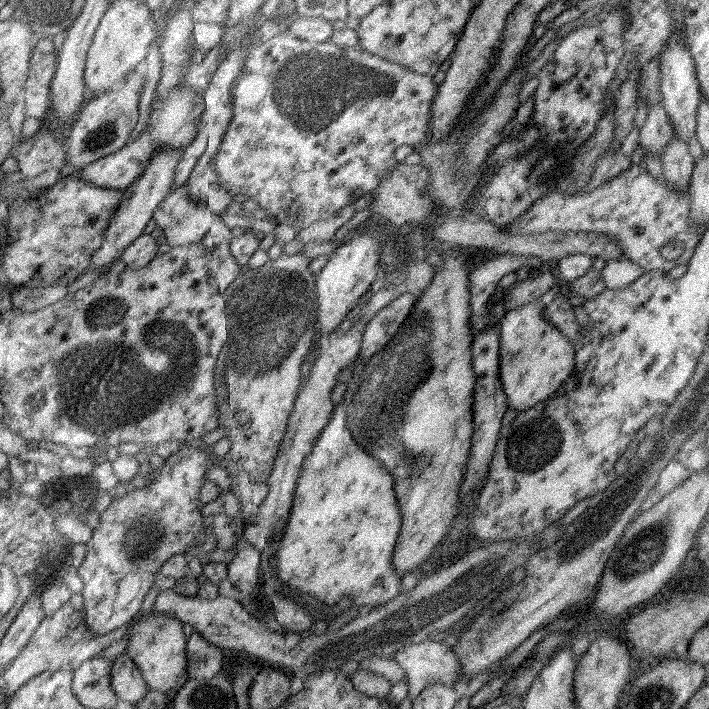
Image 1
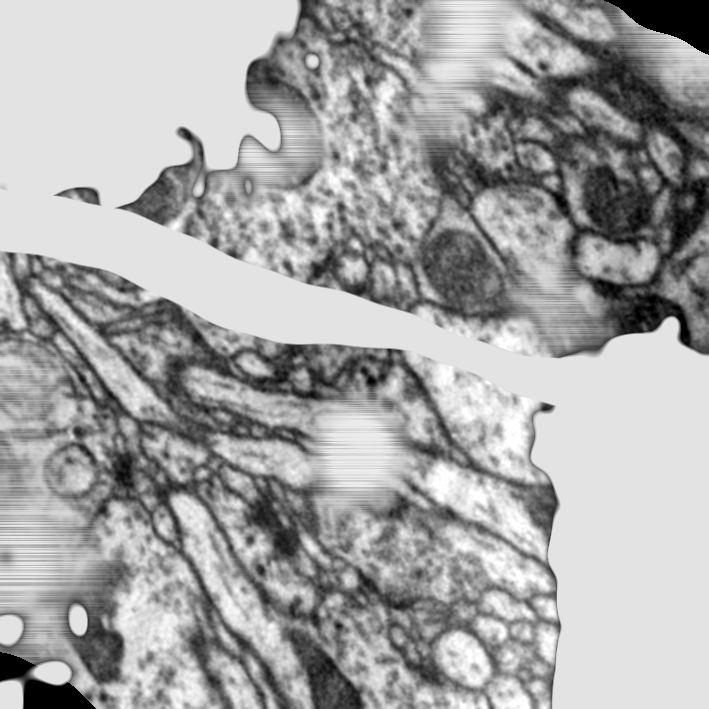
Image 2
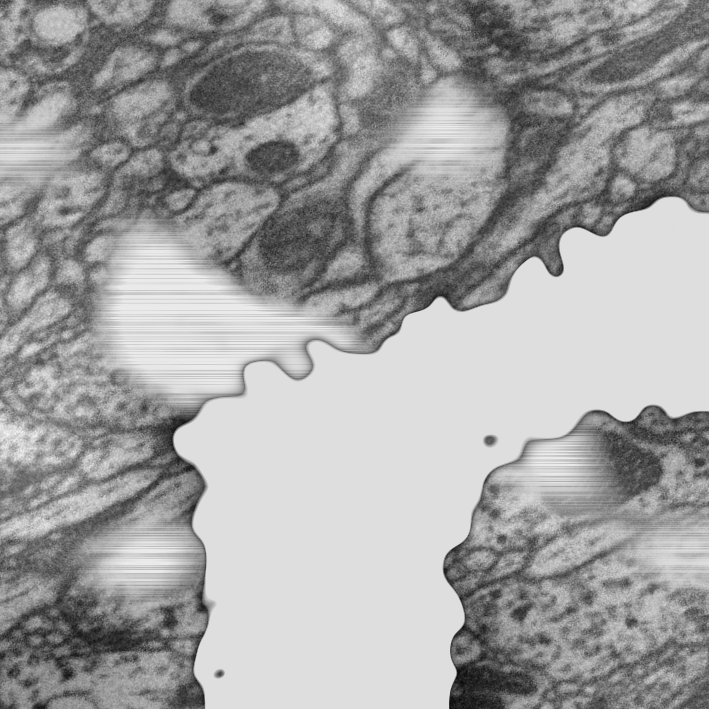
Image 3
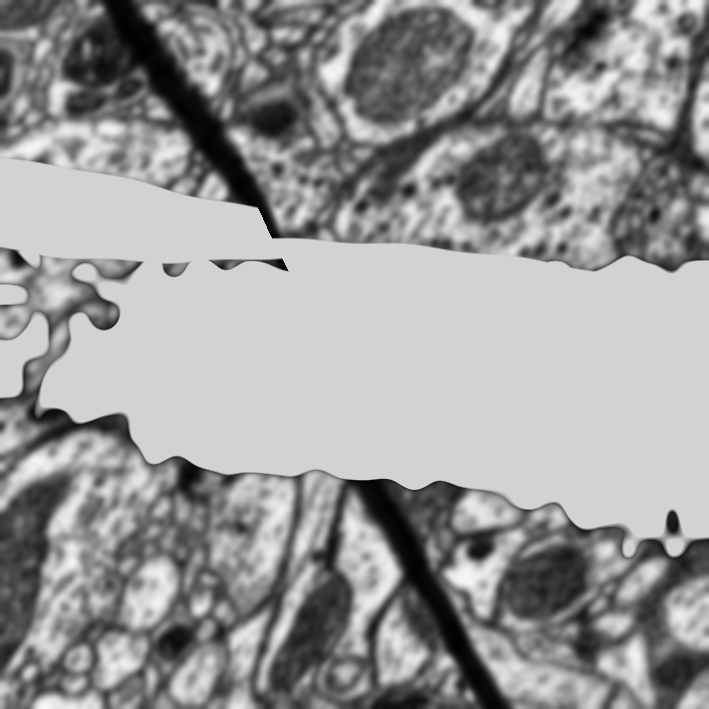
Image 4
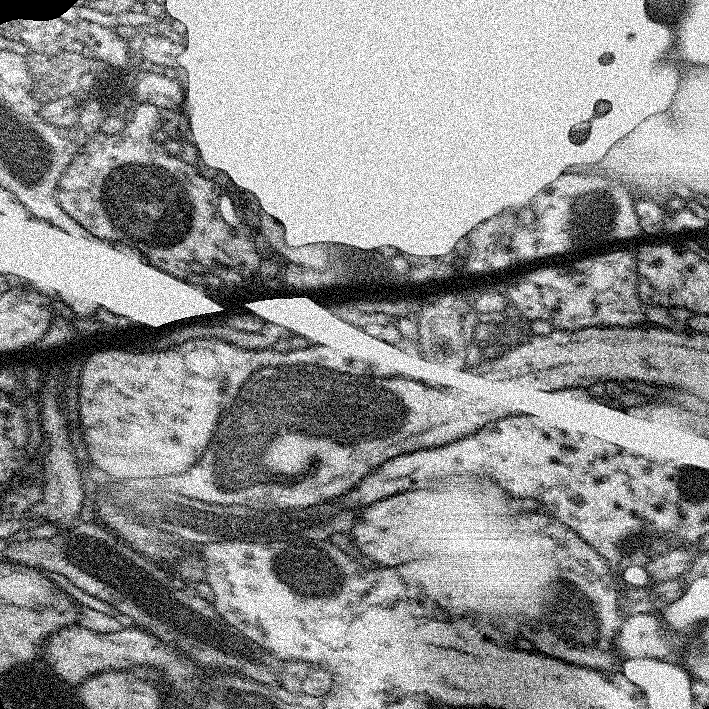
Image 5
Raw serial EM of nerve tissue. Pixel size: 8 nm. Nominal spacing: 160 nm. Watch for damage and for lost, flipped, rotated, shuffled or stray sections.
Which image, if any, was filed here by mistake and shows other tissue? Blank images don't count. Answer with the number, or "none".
none

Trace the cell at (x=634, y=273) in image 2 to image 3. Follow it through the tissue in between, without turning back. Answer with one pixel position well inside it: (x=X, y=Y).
(x=285, y=141)

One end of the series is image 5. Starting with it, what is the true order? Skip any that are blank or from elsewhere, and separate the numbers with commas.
5, 1, 3, 4, 2

